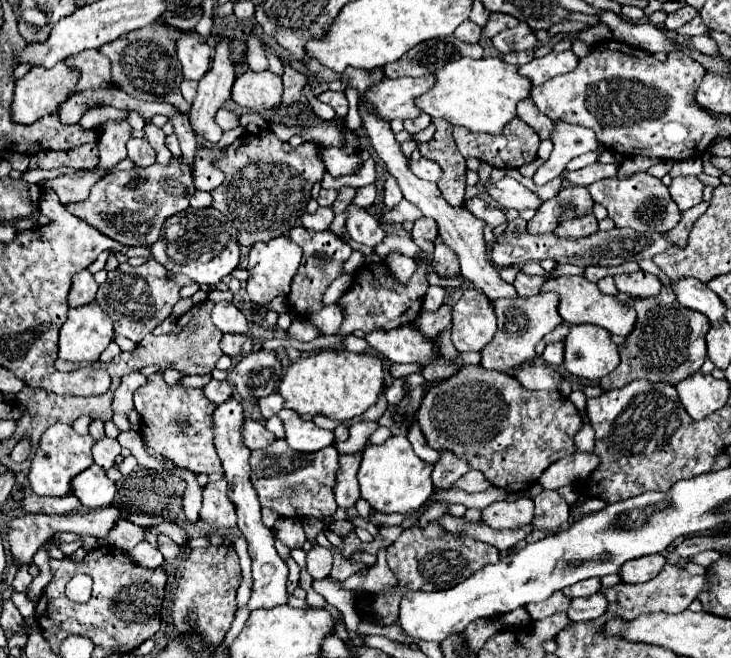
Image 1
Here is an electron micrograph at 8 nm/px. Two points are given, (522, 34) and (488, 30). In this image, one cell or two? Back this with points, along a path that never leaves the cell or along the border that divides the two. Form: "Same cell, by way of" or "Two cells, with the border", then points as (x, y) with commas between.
Two cells, with the border (491, 39), (495, 37), (497, 33), (500, 33), (505, 29), (516, 27), (520, 22)

